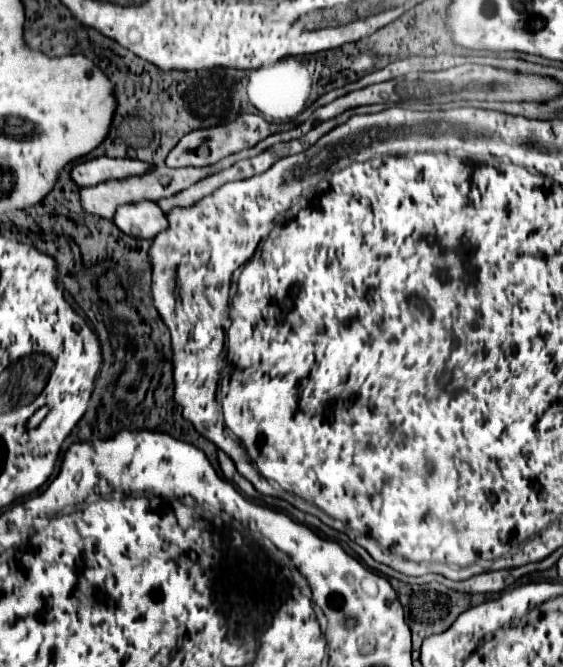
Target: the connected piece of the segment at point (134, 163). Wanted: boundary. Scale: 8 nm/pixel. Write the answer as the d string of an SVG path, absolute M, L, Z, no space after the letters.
M93 158L87 162L81 162L73 168L71 176L81 186L93 186L101 184L105 180L121 180L121 176L141 176L141 172L147 172L151 164L141 160L115 160L115 158Z

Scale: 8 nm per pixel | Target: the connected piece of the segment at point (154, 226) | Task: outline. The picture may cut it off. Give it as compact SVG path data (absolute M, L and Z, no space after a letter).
M139 202L139 204L125 204L117 208L117 214L113 218L117 228L133 238L141 240L153 240L163 228L169 226L165 220L165 212L157 208L155 202Z

